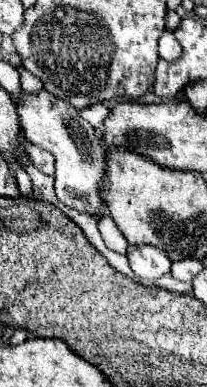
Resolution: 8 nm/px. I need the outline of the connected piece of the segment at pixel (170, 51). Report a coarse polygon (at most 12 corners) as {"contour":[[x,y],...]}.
{"contour":[[172,31],[160,37],[160,57],[168,63],[182,57]]}

